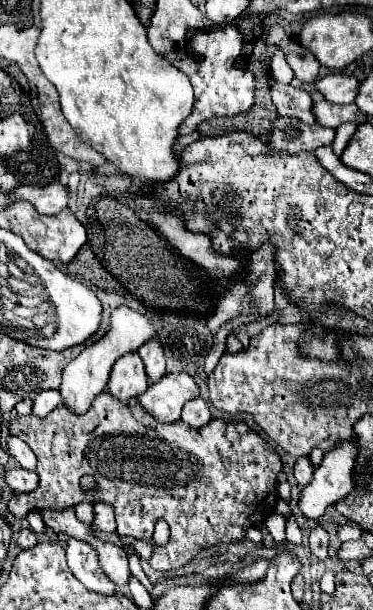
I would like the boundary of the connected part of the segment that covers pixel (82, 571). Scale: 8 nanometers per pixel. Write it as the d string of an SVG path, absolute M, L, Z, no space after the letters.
M70 538L66 546L66 558L70 572L88 588L100 594L114 594L116 586L108 580L108 576L98 568L96 552L90 544Z

